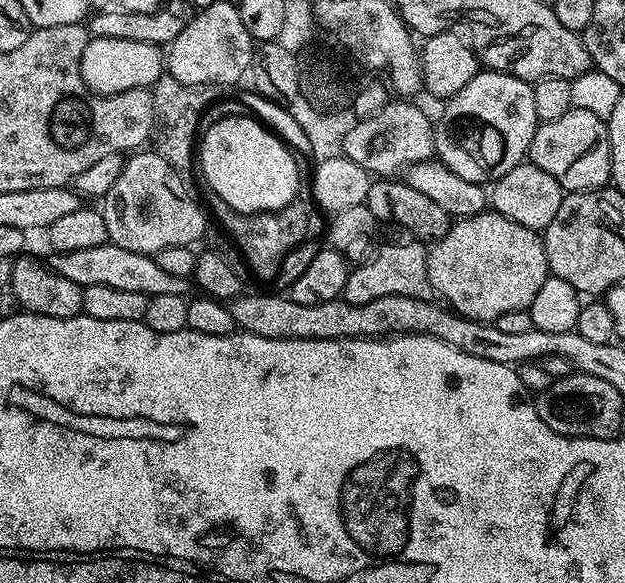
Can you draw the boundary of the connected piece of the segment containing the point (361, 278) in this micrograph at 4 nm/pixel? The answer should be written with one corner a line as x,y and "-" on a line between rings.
405,241
409,242
389,242
386,246
385,243
378,245
373,257
366,262
354,265
349,271
349,279
345,285
344,301
350,304
371,304
371,300
379,300
379,296
411,296
412,298
432,299
435,291
427,270
429,251
420,241

